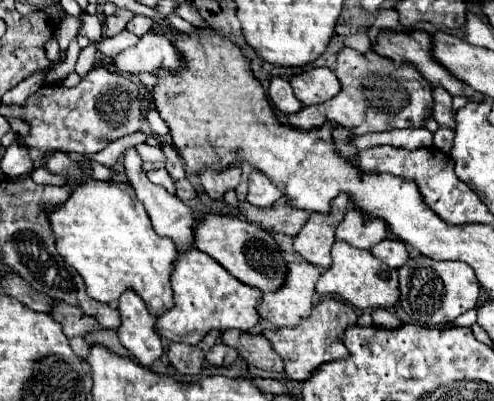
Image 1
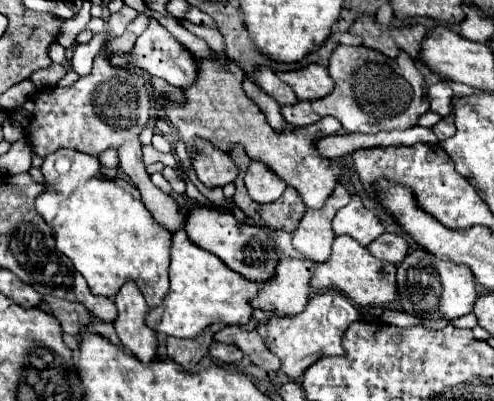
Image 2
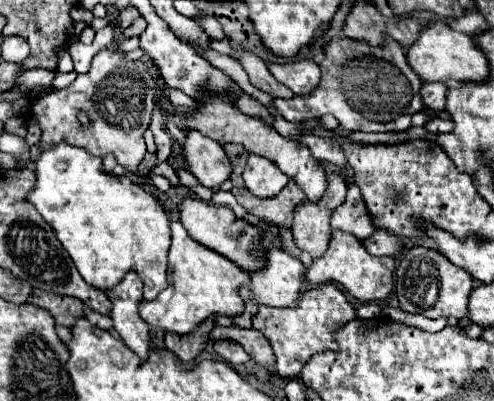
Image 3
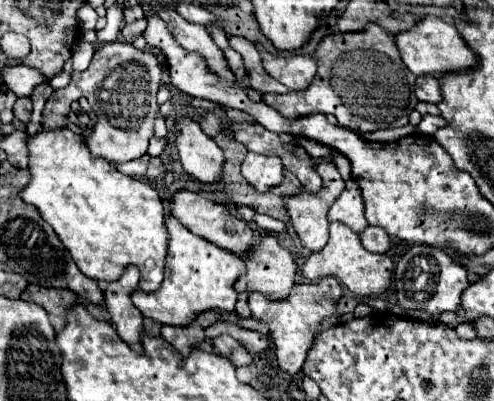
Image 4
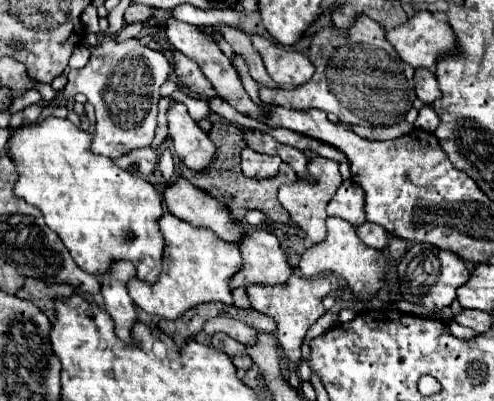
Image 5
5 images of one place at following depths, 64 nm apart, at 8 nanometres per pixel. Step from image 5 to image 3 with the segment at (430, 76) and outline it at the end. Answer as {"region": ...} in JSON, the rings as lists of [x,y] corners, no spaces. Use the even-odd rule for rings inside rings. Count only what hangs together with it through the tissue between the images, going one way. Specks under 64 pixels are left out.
{"region":[[[424,82],[420,96],[430,110],[444,110],[446,106],[446,92],[448,86],[444,82]]]}

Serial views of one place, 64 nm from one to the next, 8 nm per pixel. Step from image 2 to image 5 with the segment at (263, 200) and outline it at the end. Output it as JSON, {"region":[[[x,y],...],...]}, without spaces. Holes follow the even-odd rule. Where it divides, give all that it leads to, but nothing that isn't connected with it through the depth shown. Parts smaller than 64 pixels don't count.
{"region":[[[244,148],[244,154],[242,154],[242,172],[248,178],[254,178],[254,180],[274,178],[274,176],[278,176],[280,164],[282,164],[280,156],[258,154],[258,152],[250,150],[250,148]]]}

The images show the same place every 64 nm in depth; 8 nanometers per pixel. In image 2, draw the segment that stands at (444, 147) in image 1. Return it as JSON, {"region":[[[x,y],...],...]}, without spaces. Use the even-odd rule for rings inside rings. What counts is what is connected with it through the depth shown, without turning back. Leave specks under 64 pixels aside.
{"region":[[[440,120],[432,130],[434,130],[434,134],[438,136],[438,144],[440,144],[440,142],[444,142],[446,138],[450,138],[450,136],[456,132],[456,126],[454,126],[454,122],[450,122],[450,120]]]}

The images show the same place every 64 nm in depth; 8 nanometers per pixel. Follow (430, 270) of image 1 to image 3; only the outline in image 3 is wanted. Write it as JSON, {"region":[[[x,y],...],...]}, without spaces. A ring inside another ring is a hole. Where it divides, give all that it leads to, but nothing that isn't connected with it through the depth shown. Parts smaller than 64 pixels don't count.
{"region":[[[416,246],[408,250],[400,258],[396,268],[396,296],[398,296],[400,308],[406,312],[422,314],[426,318],[468,316],[468,298],[472,288],[474,288],[474,280],[464,268],[454,266],[450,260],[444,260],[440,252],[430,248]]]}

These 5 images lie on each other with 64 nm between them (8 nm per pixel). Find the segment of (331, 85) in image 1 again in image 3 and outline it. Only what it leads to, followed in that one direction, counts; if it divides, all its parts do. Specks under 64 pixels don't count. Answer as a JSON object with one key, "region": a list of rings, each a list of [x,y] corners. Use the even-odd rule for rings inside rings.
{"region":[[[300,60],[290,64],[268,64],[272,76],[288,86],[298,96],[312,94],[320,84],[320,66],[314,60]]]}

